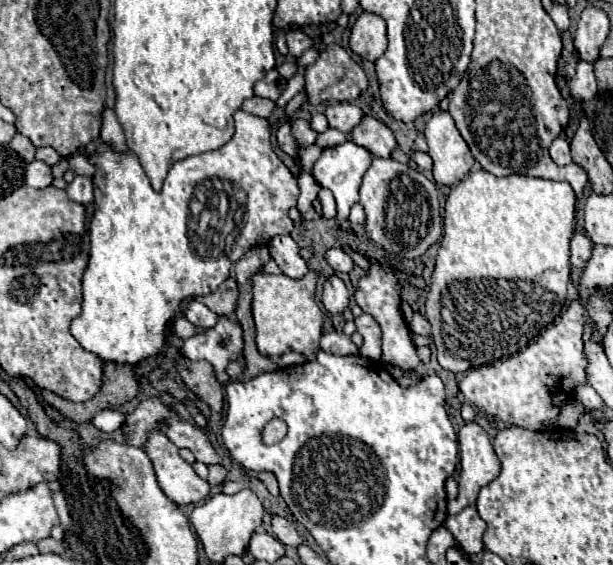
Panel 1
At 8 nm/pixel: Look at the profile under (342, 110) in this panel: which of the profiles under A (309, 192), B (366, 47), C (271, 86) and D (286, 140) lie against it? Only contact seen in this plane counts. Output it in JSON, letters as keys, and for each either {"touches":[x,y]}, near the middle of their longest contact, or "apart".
{"A":"apart","B":"apart","C":"apart","D":"apart"}

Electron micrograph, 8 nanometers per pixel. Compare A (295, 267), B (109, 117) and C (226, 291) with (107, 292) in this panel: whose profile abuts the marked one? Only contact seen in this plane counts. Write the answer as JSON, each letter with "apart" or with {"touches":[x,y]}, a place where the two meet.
{"A":{"touches":[277,235]},"B":{"touches":[112,147]},"C":{"touches":[213,291]}}

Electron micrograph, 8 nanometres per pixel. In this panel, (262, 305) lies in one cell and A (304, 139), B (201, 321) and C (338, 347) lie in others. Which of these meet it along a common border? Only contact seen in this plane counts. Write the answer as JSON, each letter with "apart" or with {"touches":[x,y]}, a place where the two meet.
{"A":"apart","B":"apart","C":{"touches":[320,341]}}

